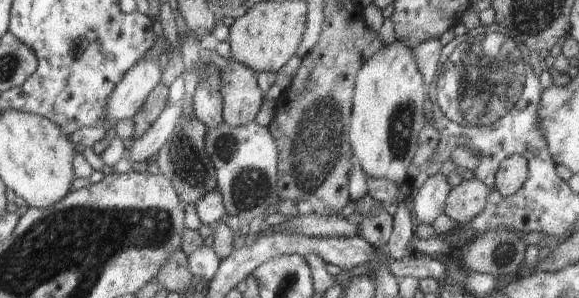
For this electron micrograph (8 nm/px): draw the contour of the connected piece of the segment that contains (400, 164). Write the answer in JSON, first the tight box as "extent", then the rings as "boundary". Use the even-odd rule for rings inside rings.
{"extent":[348,39,429,185],"boundary":[[[397,39],[361,67],[356,78],[348,141],[354,162],[369,177],[387,179],[397,185],[408,180],[407,168],[415,156],[420,130],[424,129],[427,121],[424,116],[423,102],[428,84],[429,81],[419,72],[411,49]]]}

